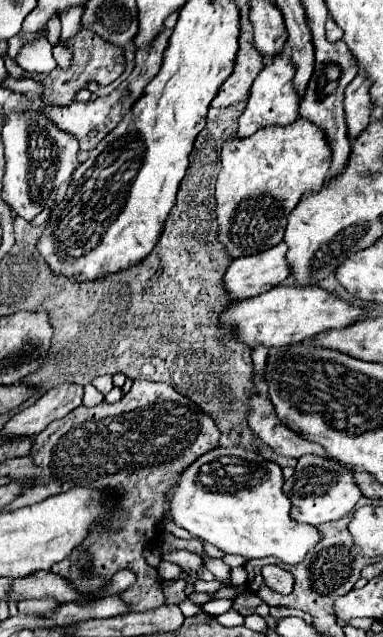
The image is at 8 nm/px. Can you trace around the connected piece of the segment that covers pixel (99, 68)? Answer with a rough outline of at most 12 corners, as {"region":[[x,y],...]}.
{"region":[[90,28],[68,38],[72,62],[48,74],[44,102],[72,104],[90,82],[106,86],[124,72],[122,48]]}

